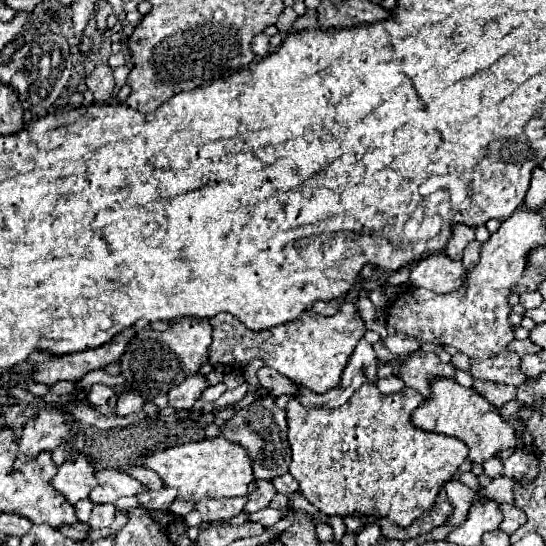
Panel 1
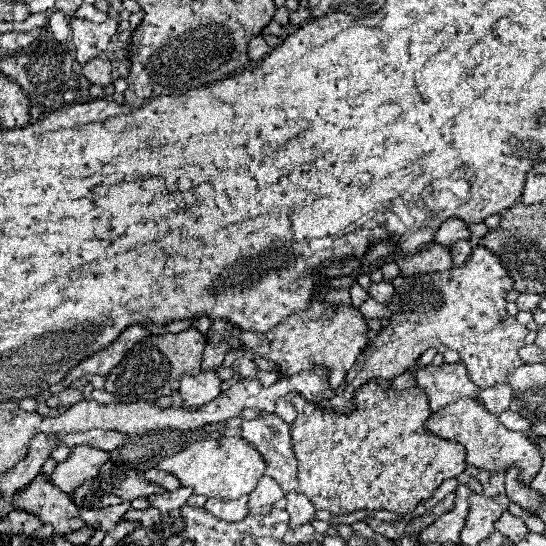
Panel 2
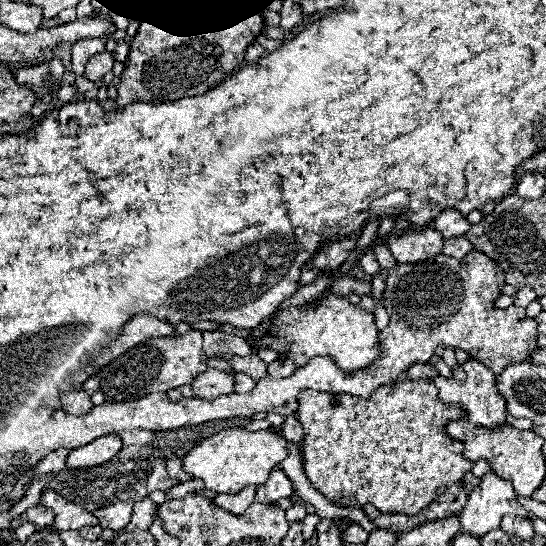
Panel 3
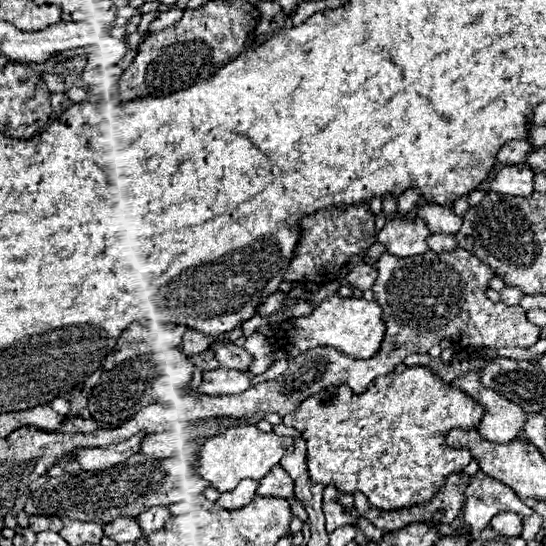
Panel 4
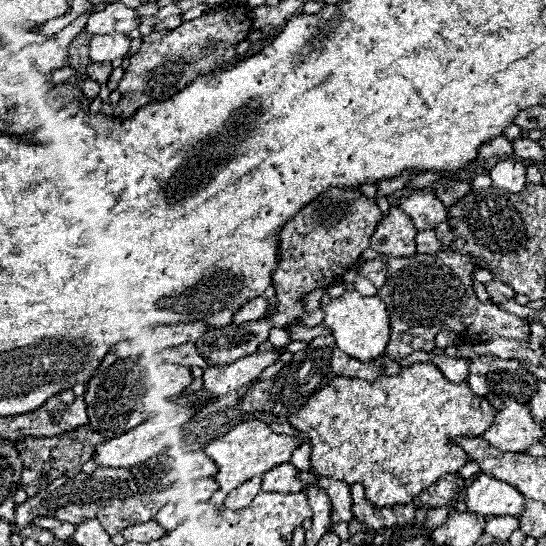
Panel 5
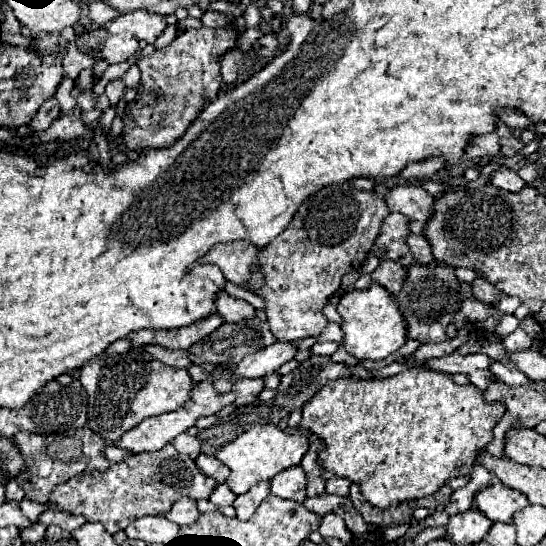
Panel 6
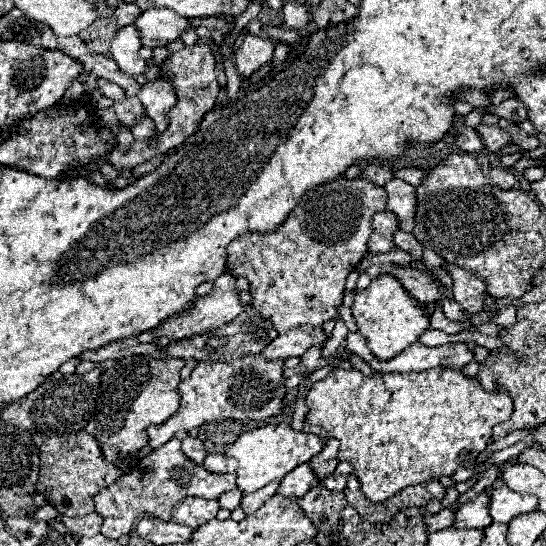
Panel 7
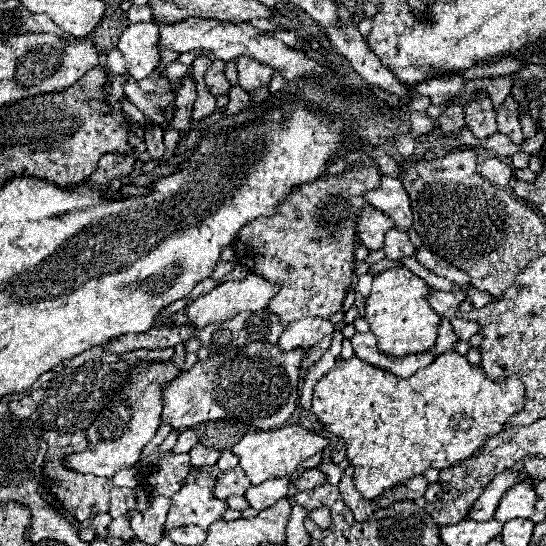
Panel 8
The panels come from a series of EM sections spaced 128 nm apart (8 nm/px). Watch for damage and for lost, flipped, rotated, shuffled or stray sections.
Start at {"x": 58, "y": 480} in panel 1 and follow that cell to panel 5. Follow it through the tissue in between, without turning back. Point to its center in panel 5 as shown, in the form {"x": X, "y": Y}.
{"x": 148, "y": 440}

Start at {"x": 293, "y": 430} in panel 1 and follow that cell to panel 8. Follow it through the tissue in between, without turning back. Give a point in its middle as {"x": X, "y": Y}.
{"x": 395, "y": 429}

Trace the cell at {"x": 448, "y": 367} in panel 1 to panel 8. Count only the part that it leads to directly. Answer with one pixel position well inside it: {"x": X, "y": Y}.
{"x": 539, "y": 469}

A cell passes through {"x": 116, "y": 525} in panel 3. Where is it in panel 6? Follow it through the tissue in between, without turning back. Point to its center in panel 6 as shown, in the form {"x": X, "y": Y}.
{"x": 152, "y": 529}

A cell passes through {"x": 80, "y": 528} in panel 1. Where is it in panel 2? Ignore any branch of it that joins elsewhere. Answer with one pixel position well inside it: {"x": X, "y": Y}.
{"x": 81, "y": 537}

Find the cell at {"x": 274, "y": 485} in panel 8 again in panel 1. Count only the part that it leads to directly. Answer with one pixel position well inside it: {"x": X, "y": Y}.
{"x": 206, "y": 510}

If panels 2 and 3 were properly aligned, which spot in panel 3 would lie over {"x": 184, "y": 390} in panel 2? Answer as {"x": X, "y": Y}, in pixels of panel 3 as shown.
{"x": 188, "y": 385}

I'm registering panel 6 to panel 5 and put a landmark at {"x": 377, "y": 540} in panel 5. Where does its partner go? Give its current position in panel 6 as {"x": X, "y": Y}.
{"x": 380, "y": 545}

